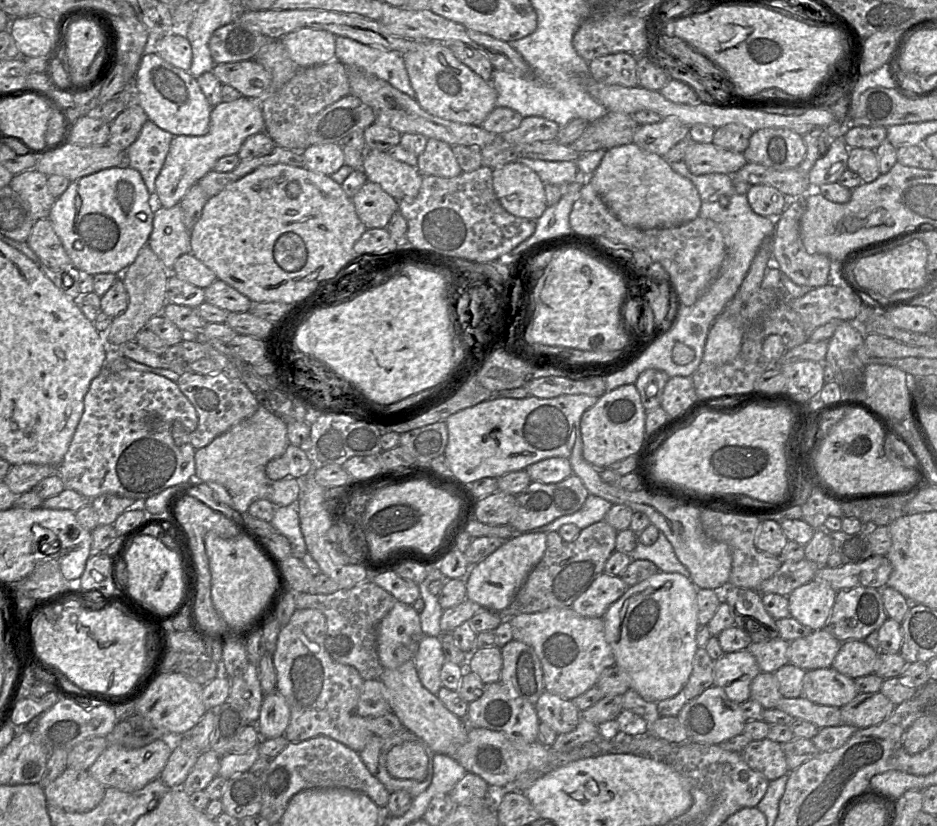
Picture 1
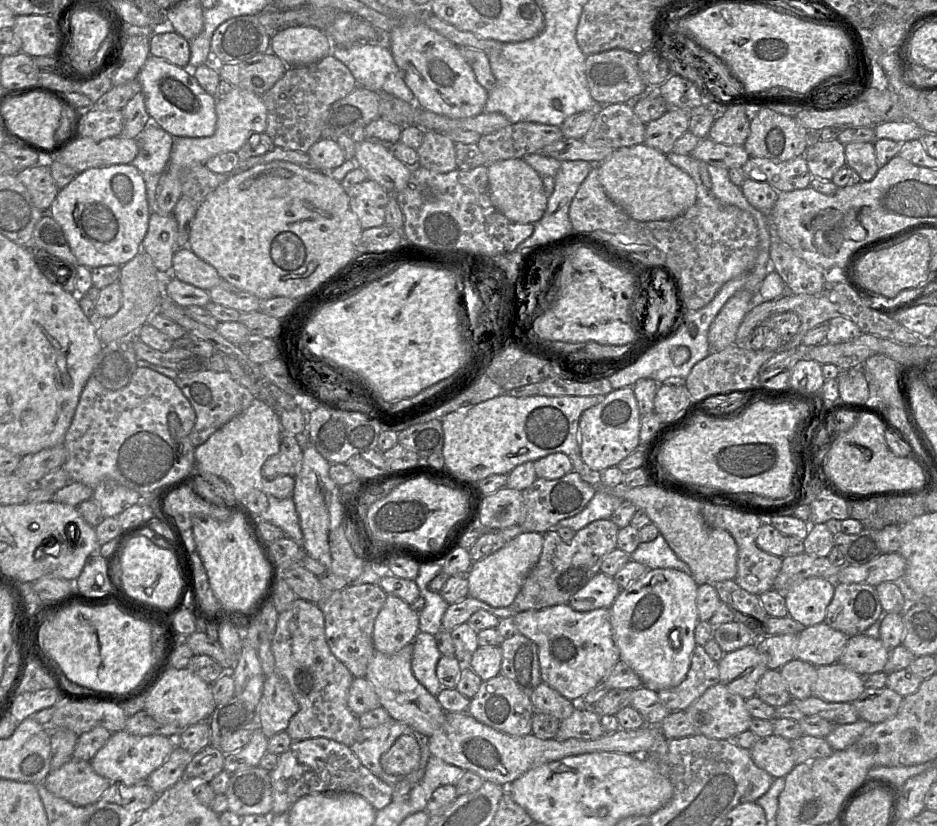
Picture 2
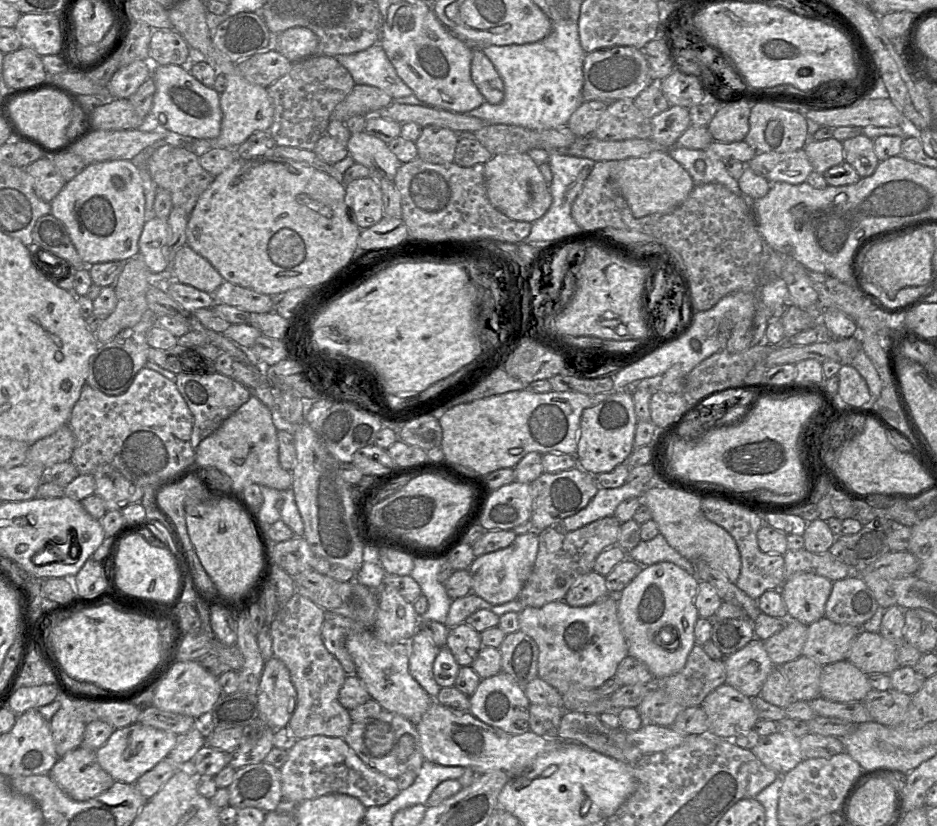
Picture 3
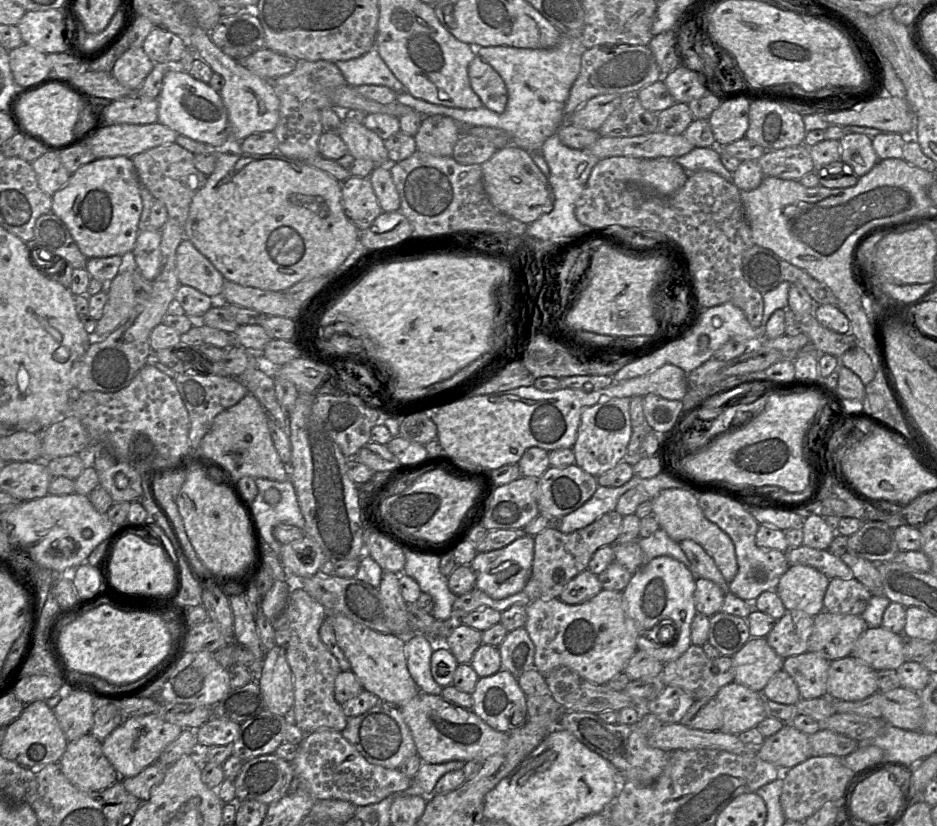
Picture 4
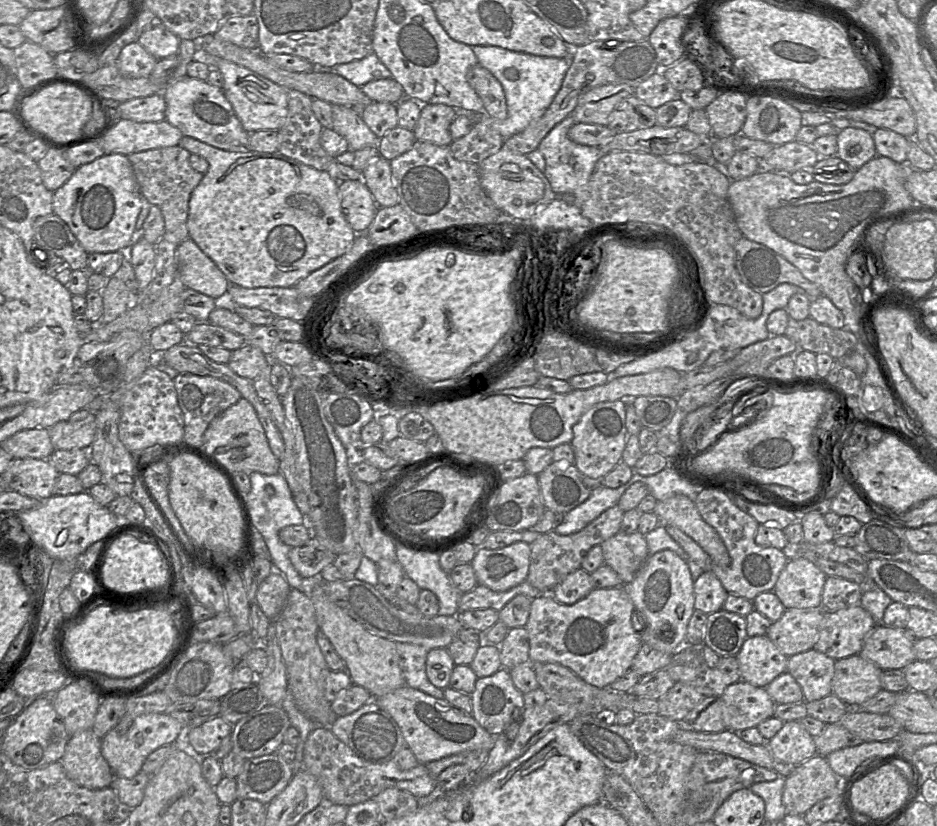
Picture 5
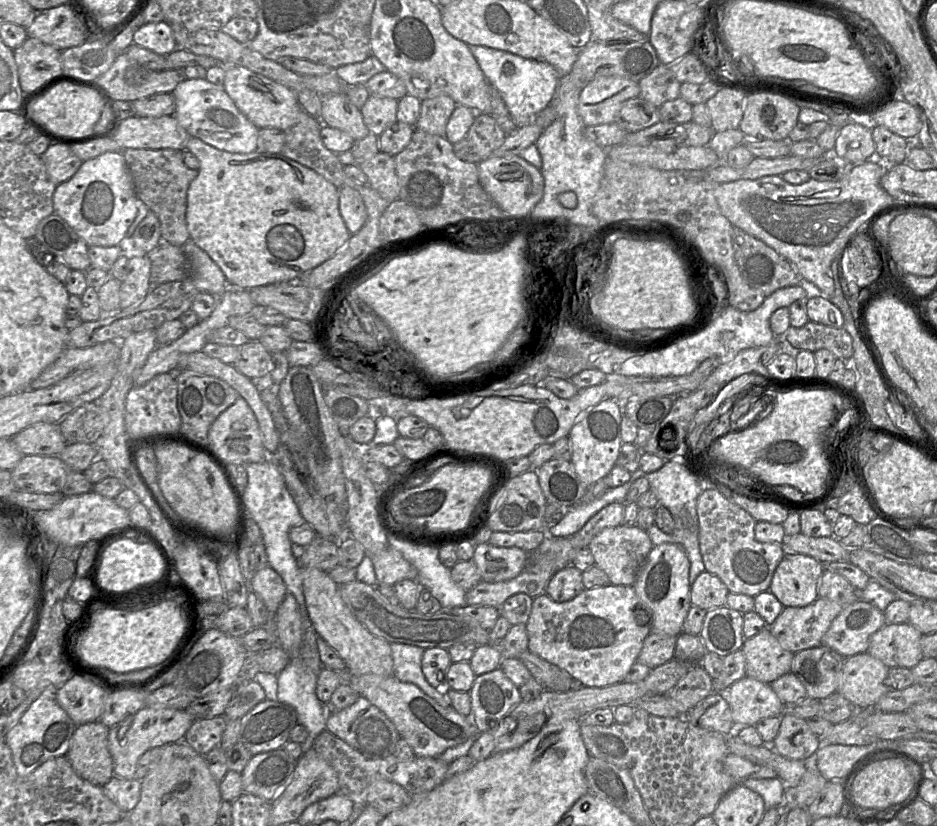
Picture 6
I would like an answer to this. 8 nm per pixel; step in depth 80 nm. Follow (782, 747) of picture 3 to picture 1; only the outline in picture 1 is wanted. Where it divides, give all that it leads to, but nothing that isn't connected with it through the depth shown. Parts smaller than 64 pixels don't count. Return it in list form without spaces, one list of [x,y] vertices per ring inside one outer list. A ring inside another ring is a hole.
[[[769,738],[752,740],[740,754],[752,769],[761,772],[769,781],[789,773],[782,745]]]

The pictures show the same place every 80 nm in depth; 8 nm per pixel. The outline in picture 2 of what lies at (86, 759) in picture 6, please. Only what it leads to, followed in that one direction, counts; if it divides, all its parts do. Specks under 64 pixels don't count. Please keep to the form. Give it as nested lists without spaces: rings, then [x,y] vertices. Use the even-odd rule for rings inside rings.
[[[75,758],[60,768],[51,770],[43,781],[51,793],[75,806],[87,806],[97,802],[111,783],[94,771],[91,761]]]

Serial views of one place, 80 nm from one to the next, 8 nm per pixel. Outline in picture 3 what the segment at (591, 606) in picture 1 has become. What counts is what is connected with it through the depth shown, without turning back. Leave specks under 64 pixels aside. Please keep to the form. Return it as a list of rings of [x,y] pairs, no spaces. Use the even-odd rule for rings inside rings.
[[[592,571],[579,577],[565,595],[564,601],[571,607],[585,607],[610,595],[605,577]]]

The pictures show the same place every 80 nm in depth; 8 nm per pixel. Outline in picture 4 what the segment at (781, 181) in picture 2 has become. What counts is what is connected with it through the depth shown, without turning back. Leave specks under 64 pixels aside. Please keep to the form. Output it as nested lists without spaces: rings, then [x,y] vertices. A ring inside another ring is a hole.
[[[805,144],[780,150],[766,151],[758,159],[764,176],[773,176],[785,180],[800,180],[815,170],[809,147]]]

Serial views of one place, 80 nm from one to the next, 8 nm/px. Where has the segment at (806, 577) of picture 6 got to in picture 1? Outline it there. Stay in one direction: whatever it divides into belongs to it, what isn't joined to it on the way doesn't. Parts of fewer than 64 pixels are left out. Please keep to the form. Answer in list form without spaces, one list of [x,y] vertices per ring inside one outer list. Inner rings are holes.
[[[820,579],[809,581],[787,596],[790,616],[812,630],[824,628],[837,592],[826,581]]]

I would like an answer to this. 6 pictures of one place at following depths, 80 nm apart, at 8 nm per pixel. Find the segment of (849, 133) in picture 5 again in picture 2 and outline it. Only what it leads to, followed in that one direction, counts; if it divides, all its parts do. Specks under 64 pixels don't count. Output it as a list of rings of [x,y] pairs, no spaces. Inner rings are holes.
[[[853,142],[845,145],[846,165],[858,173],[862,181],[870,181],[877,174],[874,143]]]

